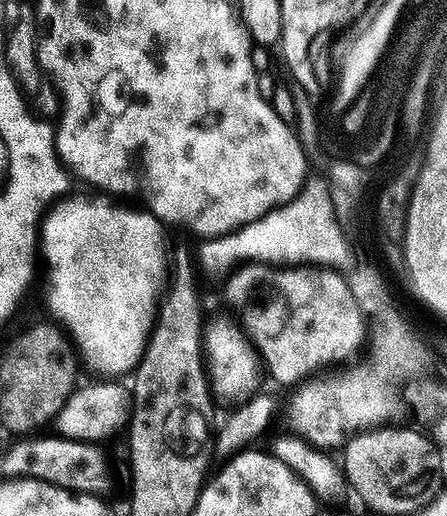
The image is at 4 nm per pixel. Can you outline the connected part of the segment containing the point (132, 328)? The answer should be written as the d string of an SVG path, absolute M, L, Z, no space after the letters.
M68 194L63 198L57 199L45 211L42 217L42 223L38 229L38 252L42 257L42 264L48 267L48 308L52 311L53 317L51 316L51 319L59 322L62 325L63 331L70 337L71 343L74 345L83 367L85 364L90 371L97 372L100 375L97 377L100 378L120 378L123 372L131 373L136 365L139 364L140 358L148 346L148 338L152 335L158 309L162 304L162 297L165 295L166 285L170 280L170 272L168 276L168 240L164 237L166 228L159 218L153 216L147 210L135 212L132 208L123 208L120 205L123 203L113 202L111 199L105 198L100 194L92 194L96 196L72 195Z

